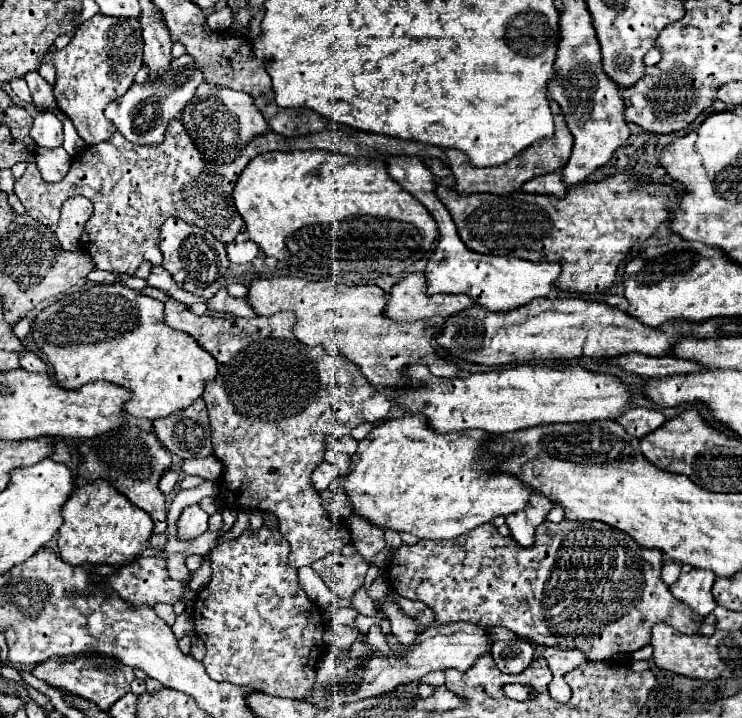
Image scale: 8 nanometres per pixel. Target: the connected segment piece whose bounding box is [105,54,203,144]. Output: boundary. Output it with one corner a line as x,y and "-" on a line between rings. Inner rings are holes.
185,54
181,58
175,58
171,64
171,70
167,70
167,76
159,86
147,86
145,84
133,84
131,90
119,102
113,102
107,106
105,114
107,120
115,124
115,128
129,140
129,142
139,142
139,144
155,144
163,140
163,134
167,130
167,122
171,118
177,118
185,104
193,98
195,88
203,82
201,70
195,66
195,60

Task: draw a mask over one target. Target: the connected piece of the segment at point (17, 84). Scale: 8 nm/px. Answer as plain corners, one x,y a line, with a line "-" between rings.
17,78
15,82
11,82
11,88
13,88
13,92
15,92
15,94
25,102
25,104
33,104
33,96
31,96
31,92
29,92
25,80

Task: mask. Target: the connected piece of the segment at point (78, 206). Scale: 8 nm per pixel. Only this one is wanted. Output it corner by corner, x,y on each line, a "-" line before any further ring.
75,196
75,198
69,198
67,202
63,202
61,218
55,228
55,236
61,242
63,250
73,252
79,248
79,238
83,234
87,220
91,218
91,214
93,214
93,206
87,198

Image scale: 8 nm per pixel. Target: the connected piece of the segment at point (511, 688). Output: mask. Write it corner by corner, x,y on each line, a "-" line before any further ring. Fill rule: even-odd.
509,684
509,686
505,686
505,696
509,696
509,698
517,701
527,701
534,698
534,696
529,696
528,686
521,684

